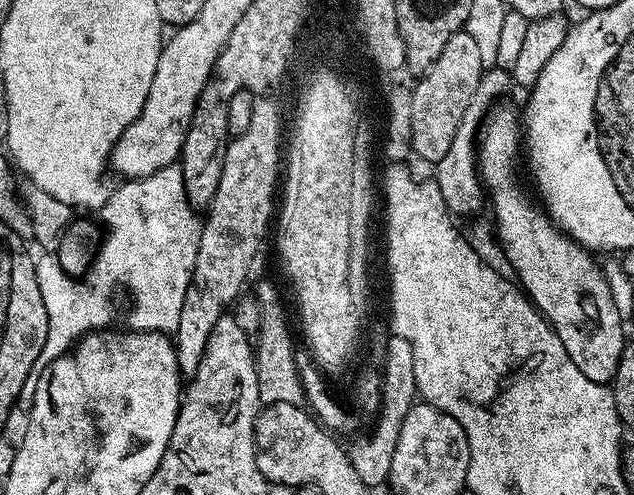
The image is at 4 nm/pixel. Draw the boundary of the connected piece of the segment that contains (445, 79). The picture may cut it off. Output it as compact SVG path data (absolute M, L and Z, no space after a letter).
M465 31L452 35L444 43L444 51L436 63L421 74L418 85L413 86L412 95L412 150L424 160L435 163L444 159L448 147L456 136L456 129L464 111L476 95L484 68L480 59L479 44Z

